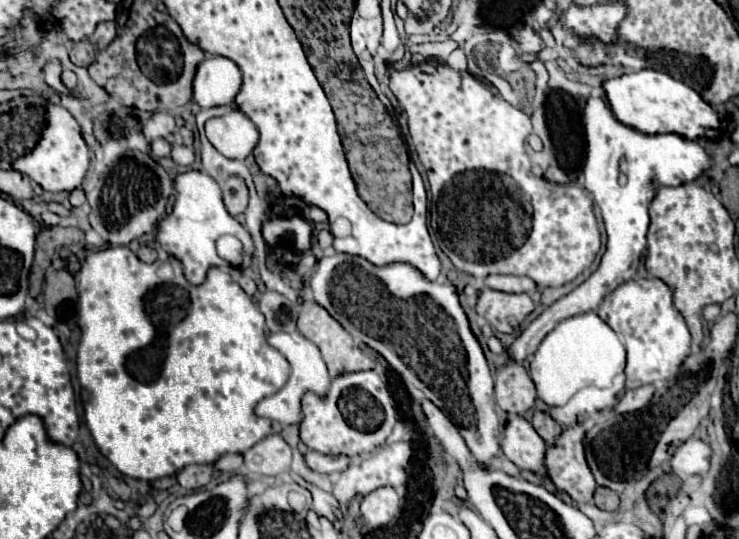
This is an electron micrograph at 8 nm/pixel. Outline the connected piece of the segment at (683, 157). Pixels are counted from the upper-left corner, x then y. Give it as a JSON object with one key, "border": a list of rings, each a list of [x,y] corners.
{"border":[[[589,98],[583,110],[583,124],[587,136],[587,162],[583,168],[585,188],[593,194],[597,206],[601,208],[603,224],[607,230],[607,248],[599,268],[571,294],[545,308],[543,314],[539,314],[513,342],[511,358],[517,362],[523,362],[527,356],[531,356],[541,340],[561,320],[585,312],[595,312],[609,292],[637,274],[641,258],[647,250],[647,228],[651,222],[649,204],[657,188],[695,182],[711,168],[711,156],[697,140],[687,140],[679,134],[645,136],[621,124],[605,104],[605,98]]]}

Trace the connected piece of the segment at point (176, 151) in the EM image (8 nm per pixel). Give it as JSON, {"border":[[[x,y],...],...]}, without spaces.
{"border":[[[175,146],[173,148],[173,156],[183,166],[189,166],[195,160],[195,152],[191,148],[185,148],[185,146]]]}

